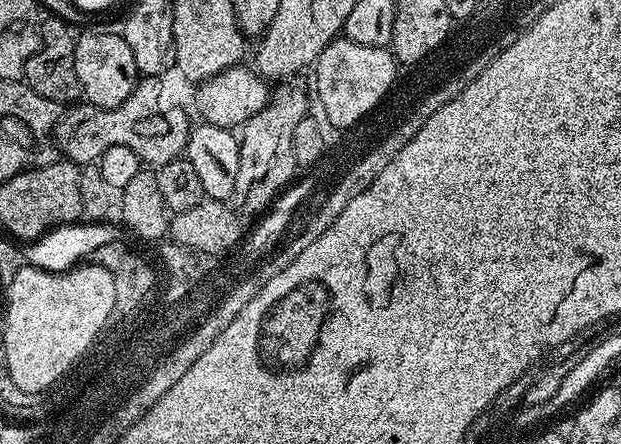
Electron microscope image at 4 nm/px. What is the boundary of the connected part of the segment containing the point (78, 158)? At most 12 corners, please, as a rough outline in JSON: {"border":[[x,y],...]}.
{"border":[[138,80],[114,109],[66,108],[55,145],[78,166],[131,147],[160,167],[182,156],[191,121],[162,82]]}

